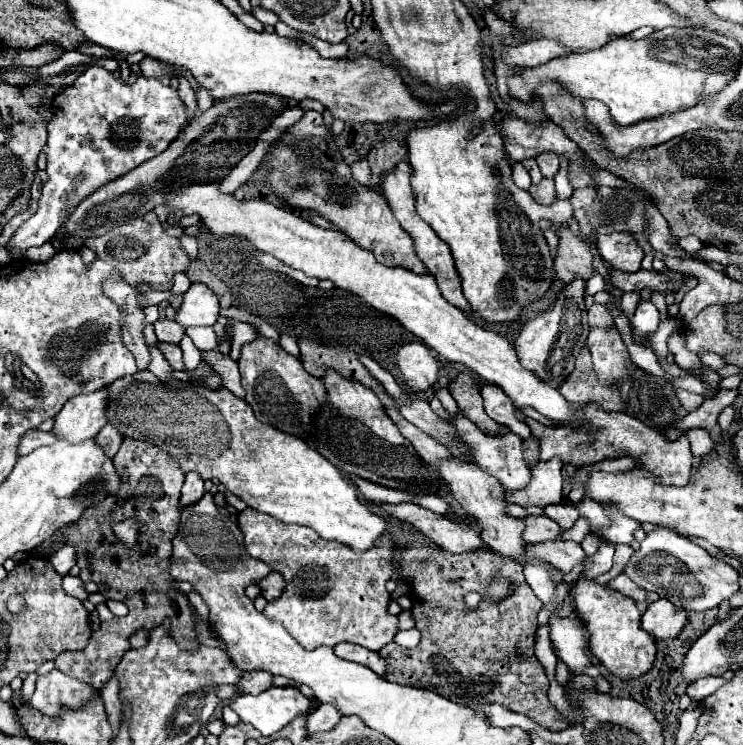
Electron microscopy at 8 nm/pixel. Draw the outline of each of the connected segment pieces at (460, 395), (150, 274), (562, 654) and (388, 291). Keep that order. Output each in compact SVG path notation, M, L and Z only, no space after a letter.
M461 372L457 376L457 380L449 386L449 392L457 400L461 414L465 418L469 418L483 434L497 434L501 430L501 426L485 414L479 386L475 384L475 380L469 374Z
M149 212L147 218L137 218L133 222L127 222L121 228L111 230L109 234L105 234L101 238L89 238L89 242L85 242L85 246L91 248L97 258L109 262L111 266L117 266L117 270L121 270L121 276L125 278L125 282L133 288L137 288L141 282L145 282L153 290L167 292L173 286L173 276L179 272L185 274L191 264L187 254L179 248L179 238L167 236L163 224L157 220L157 216L153 212Z
M559 608L551 616L551 642L559 650L559 658L575 674L583 674L583 668L589 664L585 656L585 628L577 616L559 618Z
M219 182L191 184L181 190L173 190L173 194L165 198L165 204L171 208L167 224L175 224L185 216L197 214L215 238L241 238L255 250L267 252L287 266L305 272L307 276L331 280L337 288L357 294L371 308L399 320L407 332L415 334L445 360L459 362L477 372L483 380L501 386L515 406L533 406L537 412L557 422L579 420L581 414L575 404L567 402L557 388L547 386L521 366L515 348L507 342L507 338L475 326L459 308L451 306L441 296L441 290L431 274L419 276L401 266L393 268L379 264L371 252L347 240L339 230L313 226L303 216L287 208L279 208L267 200L237 200L233 194L223 194L219 190Z

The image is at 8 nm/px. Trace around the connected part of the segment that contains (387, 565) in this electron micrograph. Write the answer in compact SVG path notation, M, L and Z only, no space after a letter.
M251 508L239 514L239 528L249 554L281 572L287 582L283 596L269 602L263 614L281 622L305 650L313 650L321 644L333 648L339 642L353 642L379 652L385 644L393 642L399 632L399 620L387 612L391 594L385 584L397 572L395 550L399 542L391 534L377 538L373 550L357 554L349 546L321 540L317 532L307 526L283 524Z

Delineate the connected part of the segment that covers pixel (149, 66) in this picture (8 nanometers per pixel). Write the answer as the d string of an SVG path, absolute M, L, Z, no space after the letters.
M145 56L139 66L141 66L141 72L143 72L145 78L157 78L157 80L167 78L167 80L171 80L171 78L177 76L177 70L175 70L173 64L165 64L165 62L157 60L157 58Z

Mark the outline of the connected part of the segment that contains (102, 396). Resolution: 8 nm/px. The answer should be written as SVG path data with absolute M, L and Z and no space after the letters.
M101 388L93 394L81 394L65 402L61 412L55 416L51 432L59 440L83 442L97 436L97 432L107 424L107 390Z

